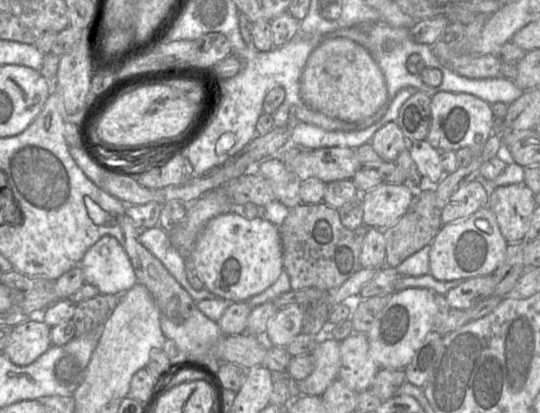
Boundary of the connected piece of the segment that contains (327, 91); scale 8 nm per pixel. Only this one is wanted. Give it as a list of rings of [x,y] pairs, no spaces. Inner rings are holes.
[[[343,37],[325,40],[309,55],[300,78],[300,96],[311,108],[343,122],[357,122],[378,113],[388,96],[383,73],[369,52]]]

